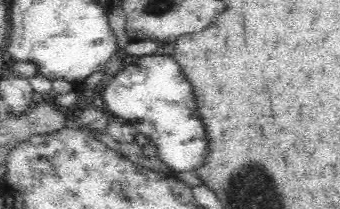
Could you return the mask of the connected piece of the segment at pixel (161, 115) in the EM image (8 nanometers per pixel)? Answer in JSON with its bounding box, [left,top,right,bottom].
[102,55,205,172]

